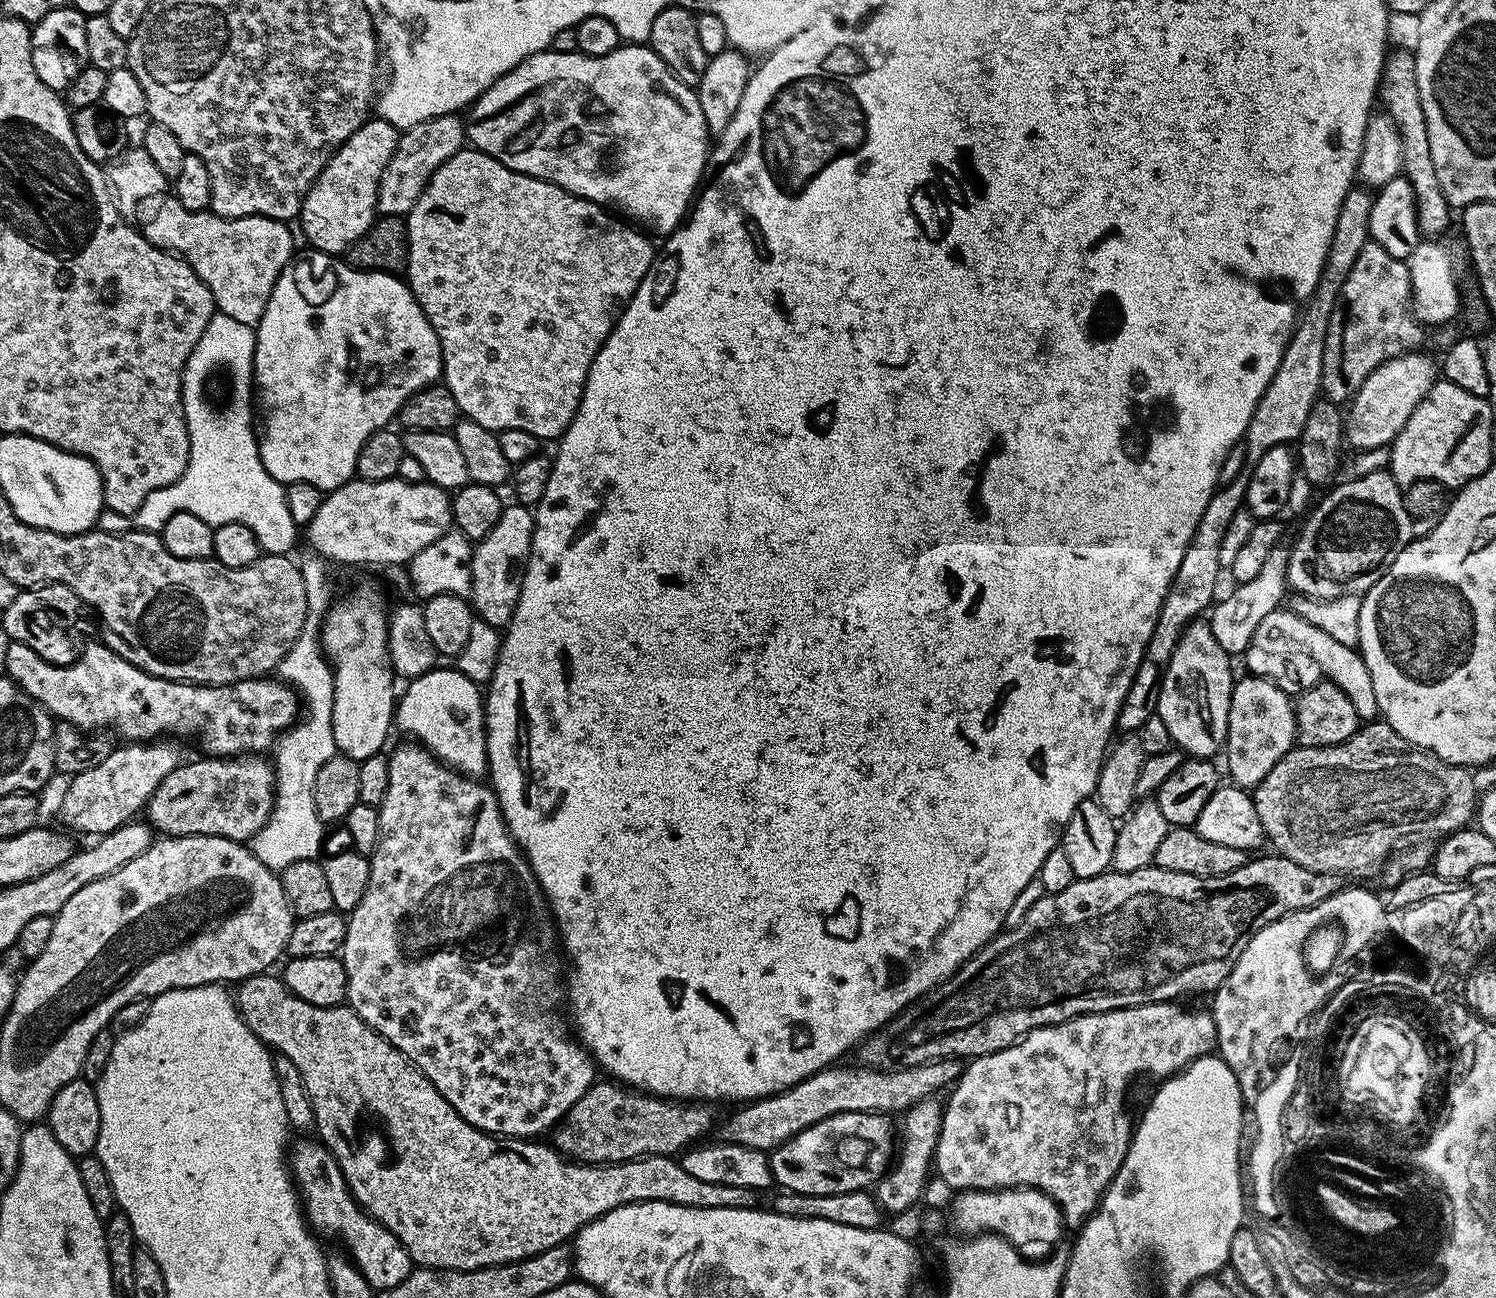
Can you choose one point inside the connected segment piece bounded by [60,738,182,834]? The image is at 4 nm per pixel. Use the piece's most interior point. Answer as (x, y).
(106, 797)

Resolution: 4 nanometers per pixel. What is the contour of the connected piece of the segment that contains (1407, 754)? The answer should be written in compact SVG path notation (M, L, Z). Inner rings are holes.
M1376 718L1357 728L1356 733L1349 740L1341 744L1322 746L1321 748L1292 747L1276 763L1274 770L1270 770L1270 774L1266 774L1266 778L1262 778L1262 782L1258 782L1256 787L1251 789L1250 795L1254 804L1254 810L1258 812L1258 819L1262 822L1267 843L1269 845L1272 843L1276 847L1273 849L1279 855L1290 858L1290 862L1298 862L1298 866L1306 866L1306 870L1314 870L1322 874L1334 874L1341 878L1347 878L1347 876L1364 876L1367 872L1379 873L1383 869L1388 857L1397 851L1401 845L1411 841L1413 838L1428 838L1424 836L1443 838L1448 833L1456 832L1459 828L1465 827L1471 821L1468 819L1471 818L1472 811L1475 808L1477 811L1478 808L1478 791L1475 788L1472 775L1473 773L1465 765L1448 764L1446 761L1432 755L1432 753L1424 751L1423 748L1417 748L1415 744L1412 744L1406 738L1402 738L1402 734L1398 734L1398 730L1394 730L1390 725L1385 724L1383 719Z

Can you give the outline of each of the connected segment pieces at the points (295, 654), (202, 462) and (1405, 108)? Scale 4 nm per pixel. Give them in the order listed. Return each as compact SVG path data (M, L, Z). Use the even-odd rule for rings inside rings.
M311 559L299 561L302 578L306 582L308 620L294 646L290 646L286 658L282 658L278 669L279 679L299 693L306 707L303 709L302 719L283 733L274 745L276 799L272 802L270 818L250 841L252 853L267 868L273 870L281 870L294 862L316 860L321 855L320 843L324 840L326 824L320 820L318 811L315 810L314 784L323 764L331 756L337 755L332 733L334 678L332 666L318 639L318 629L333 603L334 595L332 596L332 584L328 581L329 565L323 559Z
M219 314L210 318L206 330L202 330L202 338L198 338L198 346L190 354L184 367L184 417L188 423L190 434L190 462L178 482L166 486L162 490L154 490L142 506L138 506L134 517L135 527L141 532L163 533L166 522L179 512L198 514L202 522L219 526L238 522L250 526L258 538L261 549L273 556L291 553L296 544L298 526L294 518L290 518L290 506L286 506L285 485L280 484L270 474L266 474L266 466L262 466L260 445L257 433L252 432L252 412L254 416L254 361L256 358L256 334L251 324L234 322L234 318L226 318ZM212 372L225 372L228 375L228 401L221 408L212 408Z
M1411 51L1387 53L1384 74L1378 89L1379 99L1384 100L1383 111L1397 126L1401 136L1402 174L1414 186L1416 213L1421 237L1440 238L1452 224L1453 209L1448 203L1442 186L1438 186L1438 174L1434 174L1434 162L1430 158L1430 134L1426 134L1426 114L1422 114L1422 98L1416 81L1416 58Z

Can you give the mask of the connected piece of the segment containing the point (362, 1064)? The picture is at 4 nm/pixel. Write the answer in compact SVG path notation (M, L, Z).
M261 974L239 981L237 988L240 989L235 989L234 999L236 1007L240 1009L240 1016L246 1022L246 1026L250 1026L253 1034L273 1053L290 1058L290 1062L294 1062L294 1066L298 1066L298 1074L302 1074L304 1089L316 1115L315 1131L318 1133L320 1143L331 1152L332 1157L338 1162L338 1166L348 1183L348 1189L352 1191L352 1196L359 1202L361 1209L367 1212L369 1216L373 1216L386 1230L392 1232L394 1238L398 1238L398 1242L408 1251L413 1265L421 1268L449 1268L450 1270L469 1272L479 1268L497 1268L499 1264L513 1264L571 1241L576 1233L590 1221L597 1220L610 1210L638 1202L664 1201L674 1205L694 1206L698 1209L742 1209L757 1205L756 1196L758 1194L755 1189L699 1181L697 1177L692 1177L691 1174L687 1173L683 1163L673 1157L648 1156L632 1160L630 1163L606 1165L578 1164L576 1161L561 1156L555 1147L549 1146L547 1143L545 1143L546 1145L540 1144L544 1142L533 1142L528 1138L501 1138L478 1130L474 1126L470 1126L470 1122L466 1122L466 1118L462 1118L462 1114L458 1114L458 1110L454 1110L454 1106L450 1106L450 1102L446 1102L446 1098L442 1098L442 1094L438 1094L438 1090L434 1090L434 1082L430 1082L430 1078L423 1076L397 1048L390 1046L390 1042L386 1042L386 1038L382 1038L382 1034L378 1034L370 1026L366 1026L366 1022L362 1022L362 1018L358 1018L354 1009L344 1004L335 1004L329 1008L314 1006L294 995L284 985L284 981L279 975L272 975Z

